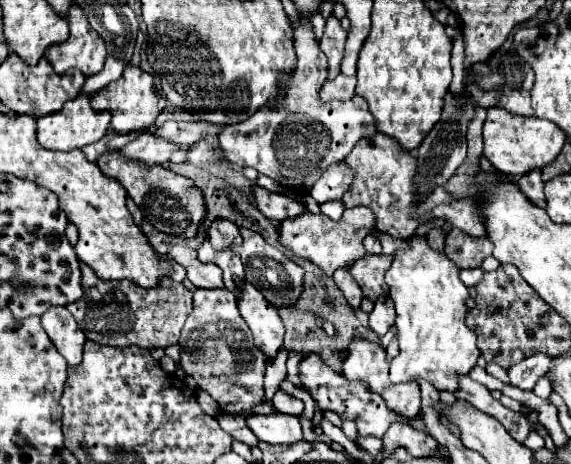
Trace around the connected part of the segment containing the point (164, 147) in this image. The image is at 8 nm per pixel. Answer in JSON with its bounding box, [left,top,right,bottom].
[122,134,192,164]

